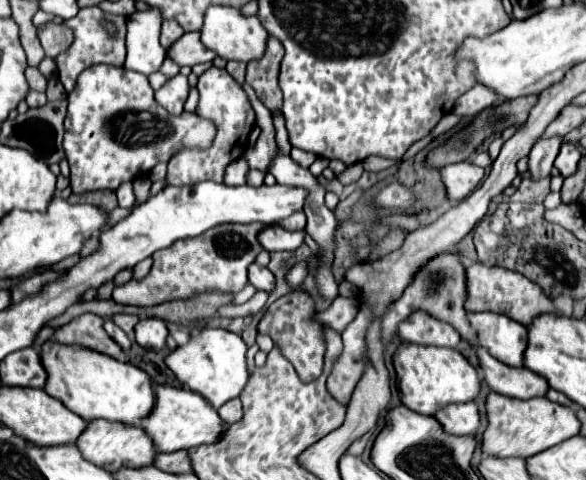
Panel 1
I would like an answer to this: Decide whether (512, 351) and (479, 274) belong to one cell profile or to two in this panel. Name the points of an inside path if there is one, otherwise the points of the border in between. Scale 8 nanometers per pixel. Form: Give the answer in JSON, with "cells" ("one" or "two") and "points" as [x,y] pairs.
{"cells":"two","points":[[468,312],[500,313],[501,315],[506,315],[507,317],[510,317],[511,319],[517,321],[517,323],[521,323],[521,325],[526,326]]}

